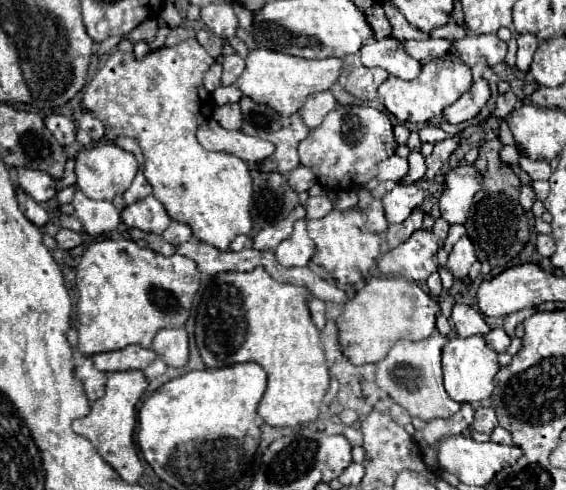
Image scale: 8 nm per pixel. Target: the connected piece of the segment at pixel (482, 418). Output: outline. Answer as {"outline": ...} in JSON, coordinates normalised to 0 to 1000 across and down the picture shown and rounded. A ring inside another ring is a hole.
{"outline":[[[846,831],[839,839],[839,859],[832,863],[832,876],[836,880],[846,880],[846,884],[867,884],[878,867],[878,851],[875,851],[875,839],[867,831]]]}

